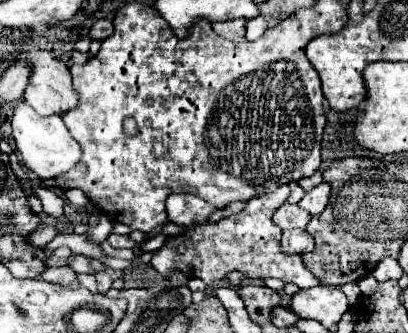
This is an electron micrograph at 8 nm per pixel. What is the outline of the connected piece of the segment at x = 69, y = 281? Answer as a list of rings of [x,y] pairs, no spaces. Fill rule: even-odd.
[[[62,266],[62,268],[46,268],[40,278],[46,280],[46,282],[52,282],[52,284],[58,284],[58,286],[66,286],[66,288],[74,288],[78,284],[76,282],[76,272],[70,270],[68,266]]]

